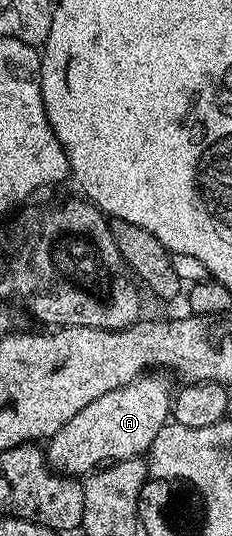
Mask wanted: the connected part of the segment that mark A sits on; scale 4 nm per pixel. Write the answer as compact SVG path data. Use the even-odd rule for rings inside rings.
M148 372L142 374L136 382L125 384L113 392L105 392L105 396L97 396L65 428L61 428L54 436L49 439L45 446L45 453L52 463L62 473L72 476L87 476L96 468L102 467L108 460L123 462L127 458L137 458L146 455L151 449L153 440L157 440L157 432L168 425L169 419L173 414L173 386L163 372Z

